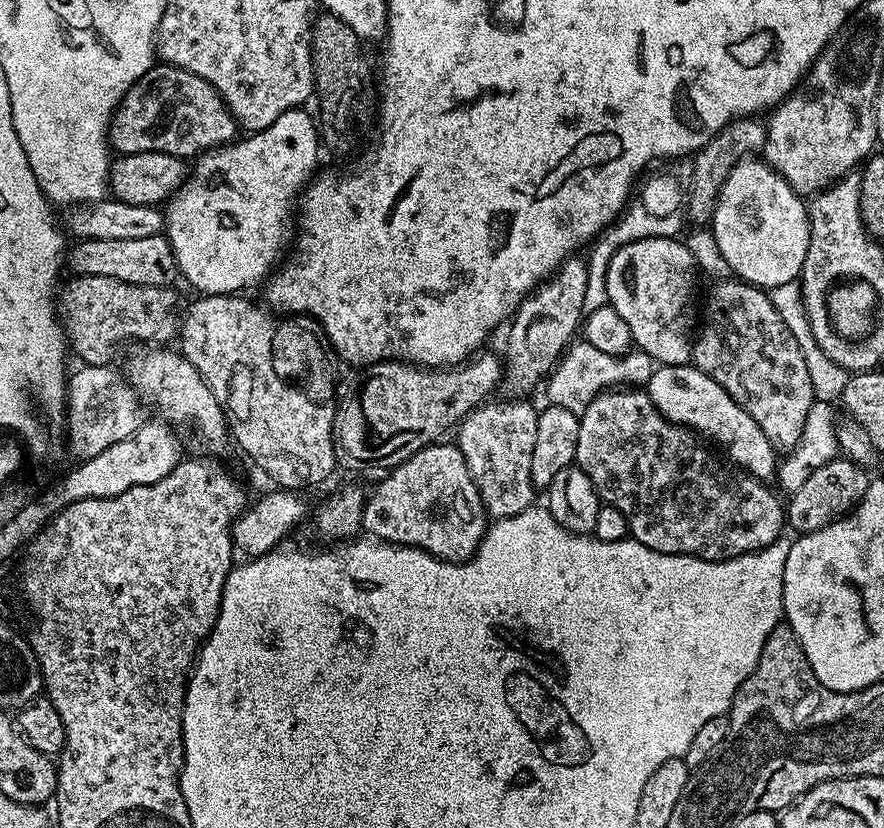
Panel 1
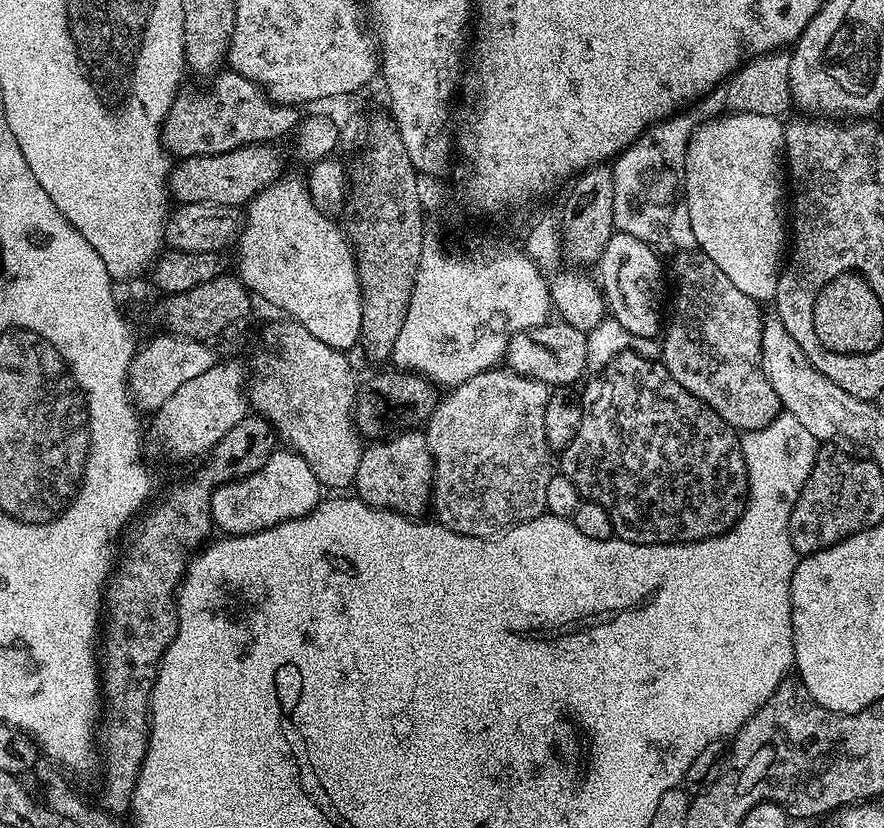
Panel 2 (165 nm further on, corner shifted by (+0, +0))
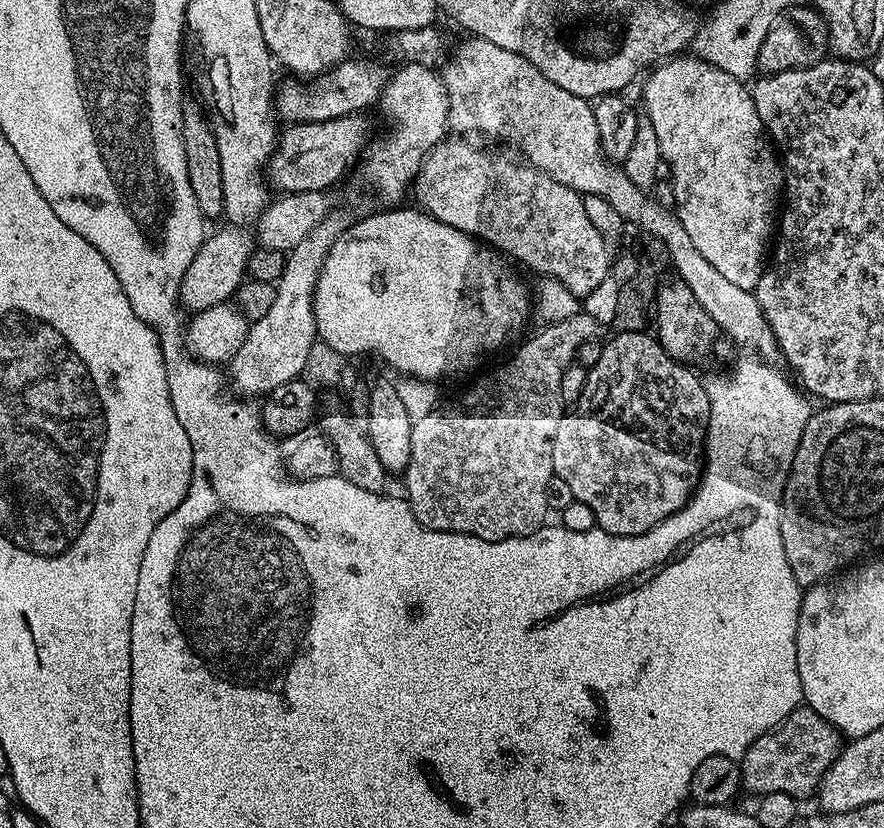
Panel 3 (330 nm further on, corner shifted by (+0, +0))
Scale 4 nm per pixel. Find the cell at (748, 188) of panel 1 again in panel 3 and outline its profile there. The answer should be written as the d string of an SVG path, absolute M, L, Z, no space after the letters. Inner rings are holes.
M677 54L657 63L647 73L647 76L648 81L644 84L645 113L643 112L643 115L646 117L647 123L652 125L654 134L658 138L661 161L665 165L672 164L672 192L676 195L674 211L680 217L682 226L686 226L686 234L690 234L690 238L694 241L694 246L698 246L698 254L702 254L702 258L706 258L706 262L710 262L710 266L714 266L714 270L719 270L727 280L734 282L734 286L742 286L742 290L747 292L753 291L758 286L758 282L766 270L764 257L767 254L769 257L770 245L773 243L774 233L778 228L778 209L782 204L782 193L785 186L784 165L777 149L765 133L762 118L758 118L758 110L754 106L754 98L749 85L745 81L726 74L726 70L718 70L714 66L707 64L705 60L699 60L691 54Z

